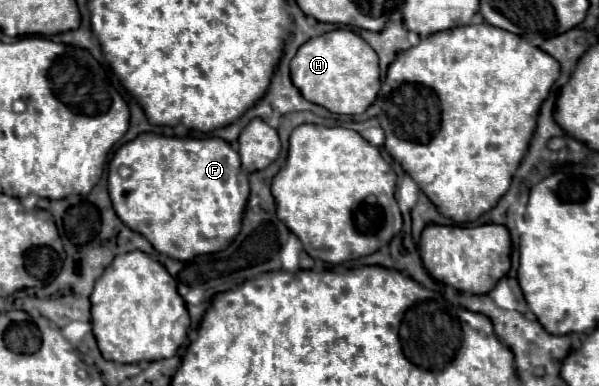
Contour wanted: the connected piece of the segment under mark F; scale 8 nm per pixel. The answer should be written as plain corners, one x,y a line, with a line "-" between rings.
142,133
122,145
108,165
108,191
118,217
136,233
142,233
156,251
178,261
226,249
242,227
244,207
250,195
248,173
240,165
238,153
218,137
166,137

